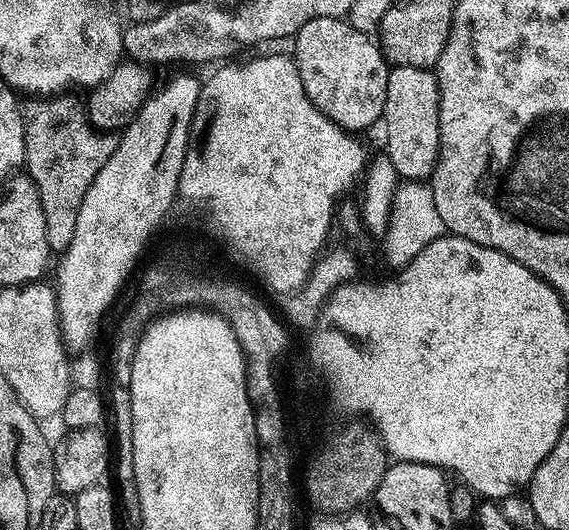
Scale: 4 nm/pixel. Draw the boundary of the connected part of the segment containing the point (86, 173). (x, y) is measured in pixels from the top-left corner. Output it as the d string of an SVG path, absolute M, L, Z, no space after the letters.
M64 94L55 98L46 98L34 113L29 113L26 120L26 159L25 175L30 177L40 196L40 206L44 214L44 230L48 236L51 253L61 254L72 242L72 234L76 234L76 214L84 202L84 194L88 194L88 186L92 186L92 178L100 174L100 166L112 158L118 145L118 132L100 132L90 127L86 119L83 105L73 100L73 95Z

